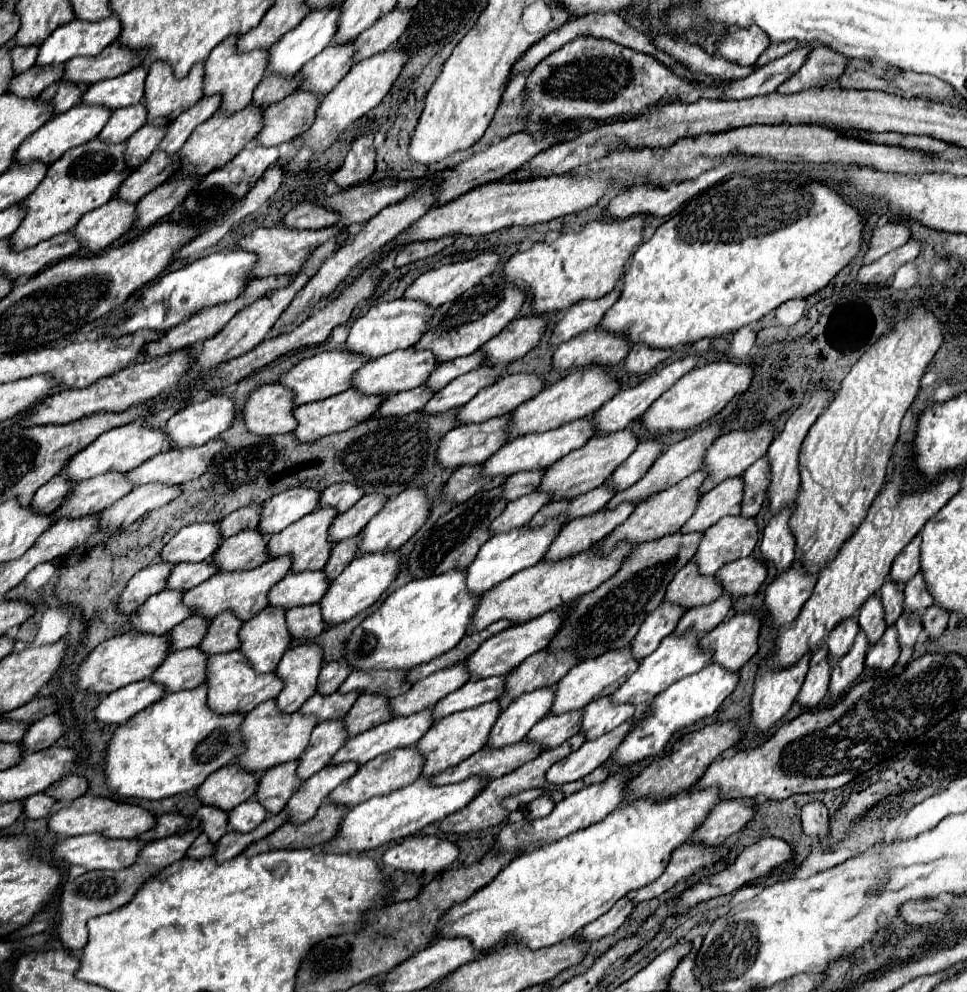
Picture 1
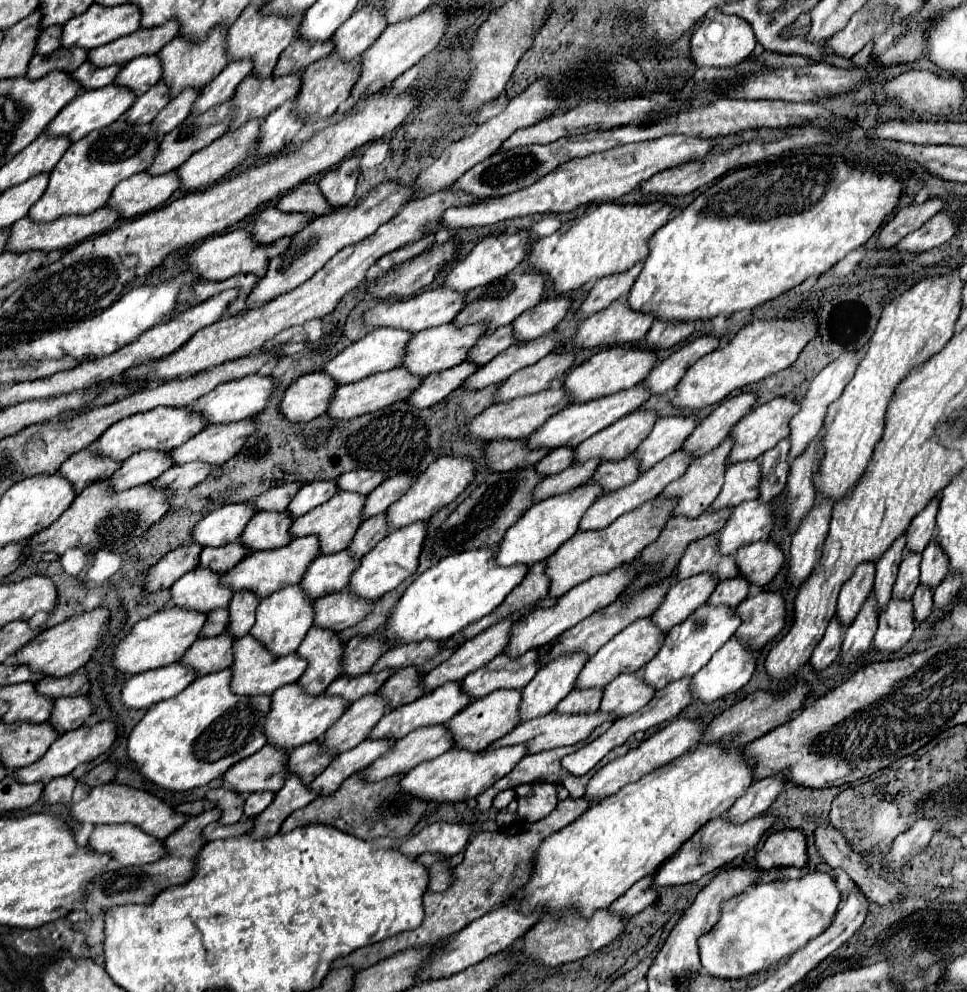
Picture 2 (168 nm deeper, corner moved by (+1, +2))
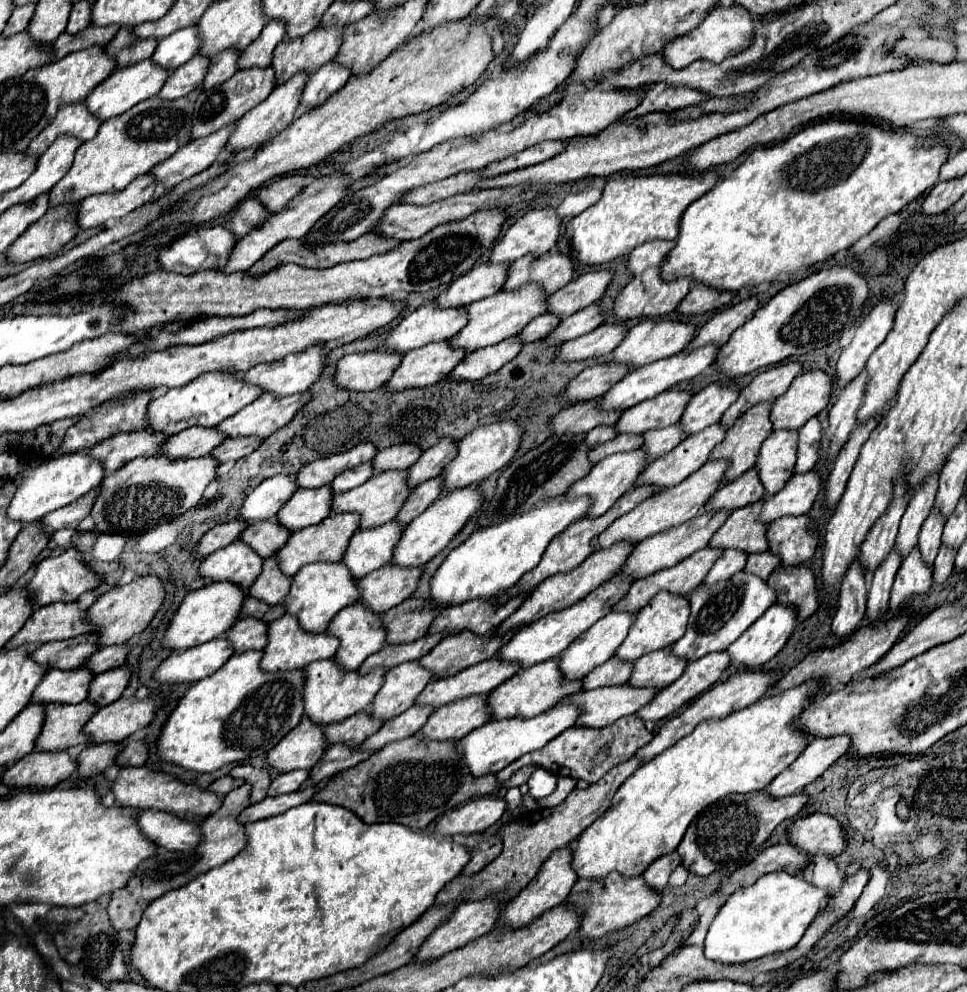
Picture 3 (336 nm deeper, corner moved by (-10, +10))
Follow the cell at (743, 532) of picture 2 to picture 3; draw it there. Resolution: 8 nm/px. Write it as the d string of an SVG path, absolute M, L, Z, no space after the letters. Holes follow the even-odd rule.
M805 472L803 476L791 476L783 490L777 494L763 496L763 510L759 522L771 524L783 516L807 514L813 506L821 488L821 478L817 472Z

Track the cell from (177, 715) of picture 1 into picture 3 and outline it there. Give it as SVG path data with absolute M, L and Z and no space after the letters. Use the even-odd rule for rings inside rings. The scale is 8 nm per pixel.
M233 654L213 676L207 676L187 688L157 736L157 754L161 760L193 772L215 772L225 764L267 754L289 730L299 724L303 714L303 670L269 674L259 668L259 656L263 654Z

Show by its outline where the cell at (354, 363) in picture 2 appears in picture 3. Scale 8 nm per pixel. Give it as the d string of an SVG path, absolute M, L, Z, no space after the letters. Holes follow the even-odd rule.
M429 302L405 316L383 340L381 350L407 354L409 350L423 348L425 344L449 340L463 324L463 308L441 310Z

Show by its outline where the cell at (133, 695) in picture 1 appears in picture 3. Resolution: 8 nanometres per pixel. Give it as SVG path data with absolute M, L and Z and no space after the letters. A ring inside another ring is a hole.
M215 638L203 646L171 654L153 672L153 680L157 684L193 684L217 672L231 656L233 648L229 646L229 642Z

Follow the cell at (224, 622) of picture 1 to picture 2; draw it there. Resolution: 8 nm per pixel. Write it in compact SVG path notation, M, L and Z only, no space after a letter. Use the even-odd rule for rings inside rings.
M234 592L232 602L228 606L230 610L230 626L228 632L234 634L234 638L242 638L250 632L254 620L256 620L256 608L260 604L260 598L254 592Z

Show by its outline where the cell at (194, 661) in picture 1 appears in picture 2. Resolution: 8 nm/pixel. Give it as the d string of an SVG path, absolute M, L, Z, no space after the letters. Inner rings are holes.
M226 632L214 638L198 638L184 654L182 664L194 668L200 676L220 672L232 666L232 636Z

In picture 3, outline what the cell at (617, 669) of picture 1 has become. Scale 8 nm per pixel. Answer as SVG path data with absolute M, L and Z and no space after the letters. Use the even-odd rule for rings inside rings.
M659 592L651 598L651 604L647 604L635 618L633 626L629 628L627 638L621 642L621 646L615 652L615 658L621 662L635 662L639 656L663 650L671 644L675 644L683 634L689 618L689 600L685 596L675 596L671 592Z

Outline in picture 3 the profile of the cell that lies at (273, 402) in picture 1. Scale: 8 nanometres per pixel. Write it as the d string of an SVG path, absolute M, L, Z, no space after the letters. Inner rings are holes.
M361 352L343 356L337 362L333 382L339 390L349 392L369 392L383 386L389 380L393 368L399 366L401 356L395 352Z

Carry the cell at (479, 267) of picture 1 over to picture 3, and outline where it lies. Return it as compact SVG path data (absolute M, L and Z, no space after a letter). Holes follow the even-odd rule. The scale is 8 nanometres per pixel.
M535 208L495 242L487 264L511 264L523 256L541 256L555 246L559 230L561 218L553 208Z

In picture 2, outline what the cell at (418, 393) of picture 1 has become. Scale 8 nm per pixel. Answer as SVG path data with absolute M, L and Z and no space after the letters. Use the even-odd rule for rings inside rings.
M462 362L454 368L434 372L432 376L424 378L422 386L414 394L410 394L408 402L412 402L416 408L428 408L430 404L436 404L436 402L444 400L450 392L460 388L464 384L464 380L470 378L476 370L478 370L476 364Z

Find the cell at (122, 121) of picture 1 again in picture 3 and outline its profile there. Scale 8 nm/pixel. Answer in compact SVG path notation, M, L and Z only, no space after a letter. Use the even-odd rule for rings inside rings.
M193 56L189 62L185 62L183 66L175 68L169 74L169 78L165 80L165 84L157 96L163 100L177 100L181 96L191 94L203 82L203 76L207 72L207 64L209 64L209 58Z

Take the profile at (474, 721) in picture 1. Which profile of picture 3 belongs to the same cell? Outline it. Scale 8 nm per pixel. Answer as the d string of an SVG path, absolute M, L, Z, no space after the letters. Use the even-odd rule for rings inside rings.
M545 660L541 664L535 664L531 668L525 668L517 674L513 674L511 678L507 678L501 686L497 686L489 696L487 696L487 708L491 714L491 720L503 720L503 718L533 718L549 708L553 708L559 698L569 696L573 692L579 692L581 680L573 680L573 682L563 682L557 660Z

